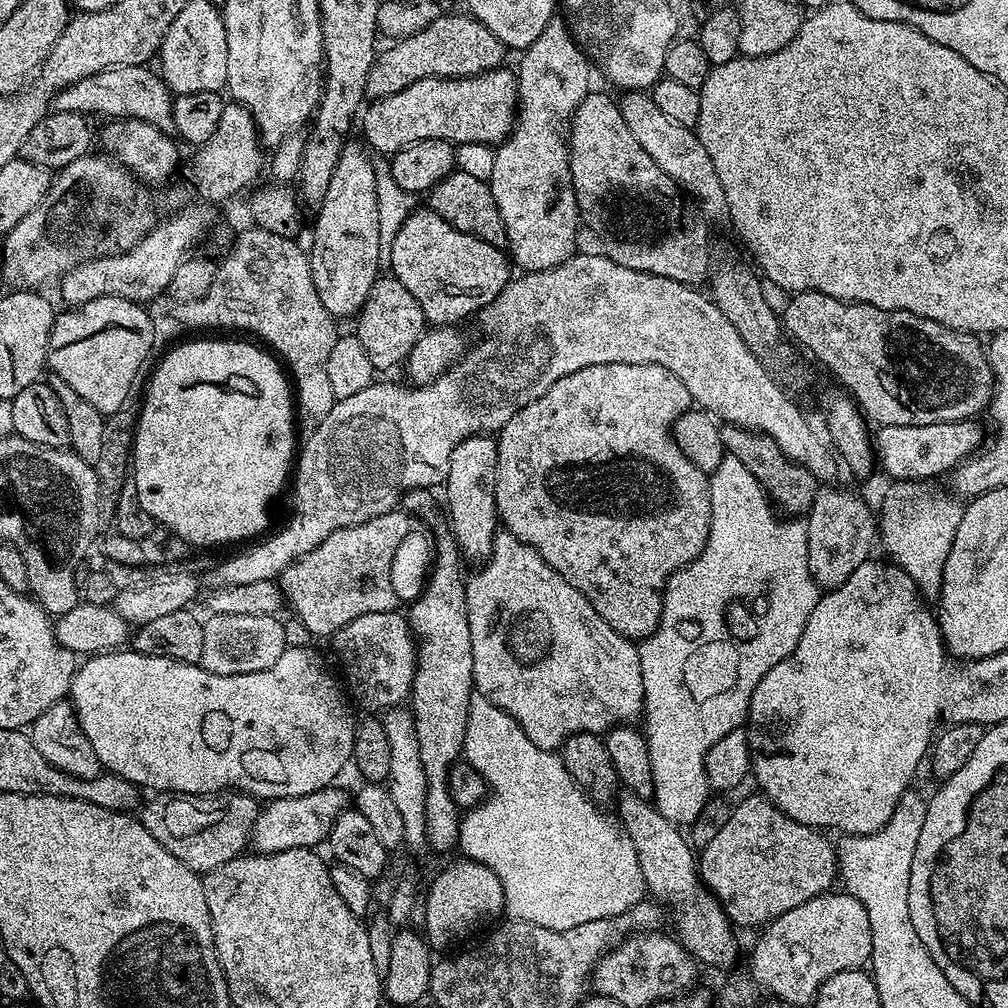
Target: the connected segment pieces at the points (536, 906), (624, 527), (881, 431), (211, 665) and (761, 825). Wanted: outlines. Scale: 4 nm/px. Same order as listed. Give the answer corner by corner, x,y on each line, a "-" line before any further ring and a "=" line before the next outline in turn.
479,694
473,695
470,702
468,721
466,722
466,742
462,756
470,766
474,766
474,770
478,770
478,774
482,774
485,785
490,791
475,808
463,813
460,822
458,848
459,851
464,851
461,853
467,859
485,864
498,876
499,881
502,882
502,891
505,895
504,912
511,919
534,922
534,926
546,926
546,930
570,930
570,926
582,926
582,922
594,922
598,918
617,916
623,912
628,912
633,906
645,899
646,887
642,870
639,869
639,860
636,857
634,846
625,833
615,823
612,825
600,813
603,811
598,807
596,801
590,800
586,793
577,786
576,779
569,774
566,766
560,763
560,757
556,752
547,752
538,746
534,746
534,742
530,742
530,738
526,738
526,734
520,729
518,722
514,722
514,718
510,718
508,712
502,711
498,706
490,703
485,696
=
595,364
582,370
574,370
574,374
566,374
566,378
558,378
542,398
538,398
530,406
522,406
510,422
500,429
496,440
498,450
498,466
496,467
496,514
499,523
510,534
514,534
522,542
531,546
574,590
578,590
618,630
618,634
639,642
656,629
660,621
660,611
664,605
664,589
668,580
685,568
691,560
696,560
708,541
710,534
710,483
709,473
698,470
682,450
678,450
678,442
672,437
672,423
693,407
694,401
690,390
682,386
682,382
670,370
660,364
=
975,419
951,420
950,422
934,422
930,426
894,426
885,424
874,432
874,456
884,467
884,472
896,482
920,482
926,476
938,476
942,472
951,473
961,462
980,451
986,440
986,432
976,425
=
211,614
204,620
200,667
210,674
254,674
274,666
288,647
283,623
276,616
258,614
=
763,794
755,795
731,809
729,820
699,853
698,867
704,887
716,897
732,924
759,929
786,914
786,910
794,910
794,906
802,906
802,902
810,902
810,898
829,891
835,885
832,883
837,883
838,865
836,848
821,829
794,822
779,804
772,803

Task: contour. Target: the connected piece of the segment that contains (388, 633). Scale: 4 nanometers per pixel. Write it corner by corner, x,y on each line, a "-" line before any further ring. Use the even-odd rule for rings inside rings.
393,610
391,612
375,612
374,614
362,614
362,618
354,618
354,622
350,622
346,626
342,626
337,630
337,632
331,637
330,643
332,643
332,648
336,651
336,656
340,659
340,664
344,667
344,676
343,679
346,681
346,688
349,693
353,697
354,695
357,696
358,699
361,700
362,703
368,707
368,710
376,710
372,708
380,708
379,710
396,710
401,707
400,704
409,699
412,694
412,683
414,682
414,674
416,673
416,650
417,650
417,643
413,637
412,629
408,627
408,621
405,619
403,615
399,616
399,611

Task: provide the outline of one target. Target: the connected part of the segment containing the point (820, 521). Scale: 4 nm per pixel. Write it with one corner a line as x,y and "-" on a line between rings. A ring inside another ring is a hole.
824,486
819,489
812,503
812,508
806,514
808,526
808,565
810,574
820,585
821,589
837,588
862,566
873,555
872,543
876,540
876,520
868,509
868,504
860,496
847,492
844,488
832,488
836,486

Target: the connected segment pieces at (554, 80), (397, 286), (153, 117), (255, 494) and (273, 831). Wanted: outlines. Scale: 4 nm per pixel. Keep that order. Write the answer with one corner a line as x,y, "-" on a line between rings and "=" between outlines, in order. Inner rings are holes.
554,18
550,22
546,22
546,27
542,29
542,34
538,34
538,38
534,38
534,42
530,45
530,47
523,49
522,55
524,56
520,60
520,68
518,67
518,75
516,77
516,94
518,97
518,111
516,114
516,122
511,132
509,132
508,137
504,140
500,141
498,147
495,149
496,157
494,158
494,170
492,171
492,179
490,181
490,187
492,193
494,194
494,202
498,206
498,214
502,214
502,226
506,226
506,238
508,239
508,247
506,249
507,255
510,257
511,263
513,265
516,264
520,267
520,270
523,270
525,273
529,272
541,272
542,270
550,270
554,266
558,266
562,262
566,262
571,258
572,255
577,251
578,245
576,245
576,232
578,236
578,229
581,227
580,222
580,213
582,211
581,205
576,205
576,199
578,199
578,193
575,188
572,187
572,171
568,168
568,141
566,139
565,133
569,131
570,125
572,123
573,116
576,115
576,108
581,104
584,99
589,94
590,89
593,87
592,84
592,72
593,69
590,67
590,61
587,56
584,55
584,52
580,49
578,45
576,45
576,40
572,37
572,30
568,27
567,23
563,19
=
391,274
381,275
355,317
354,335
362,342
373,369
392,368
407,359
428,323
414,294
=
118,66
110,70
102,70
98,74
90,74
77,84
66,86
56,94
54,108
57,112
101,112
104,118
131,118
144,120
152,124
160,132
171,133
174,129
172,117
173,93
167,84
151,67
=
192,340
189,344
180,344
177,348
170,349
148,384
144,405
139,405
138,408
139,420
136,421
130,469
131,479
135,480
138,486
138,502
142,502
142,510
146,510
146,514
156,519
157,525
163,526
171,535
180,537
189,546
232,544
235,540
247,541
249,538
259,537
268,524
268,507
271,506
272,499
283,490
284,483
287,480
289,483
290,480
294,449
297,447
296,428
298,429
297,421
294,419
294,392
281,361
259,343
251,343
247,344
244,340
=
329,786
314,794
269,800
261,807
258,818
252,827
251,847
260,854
294,850
295,848
315,849
320,846
316,844
323,845
327,841
338,814
342,814
349,804
349,793
347,796
340,786

